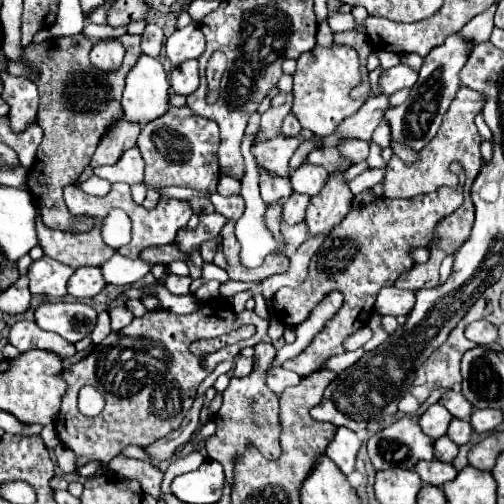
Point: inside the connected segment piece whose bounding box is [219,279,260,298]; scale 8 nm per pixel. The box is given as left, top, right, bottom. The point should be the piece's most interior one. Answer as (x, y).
(231, 287)

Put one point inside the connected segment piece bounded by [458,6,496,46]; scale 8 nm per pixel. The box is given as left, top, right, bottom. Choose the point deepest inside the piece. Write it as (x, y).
(478, 30)

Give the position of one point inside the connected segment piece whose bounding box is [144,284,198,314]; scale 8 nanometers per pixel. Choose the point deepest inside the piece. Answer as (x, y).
(178, 304)

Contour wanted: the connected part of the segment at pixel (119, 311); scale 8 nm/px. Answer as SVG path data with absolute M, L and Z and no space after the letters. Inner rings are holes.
M116 306L110 310L110 320L112 320L112 330L118 332L134 320L134 314L126 306Z

